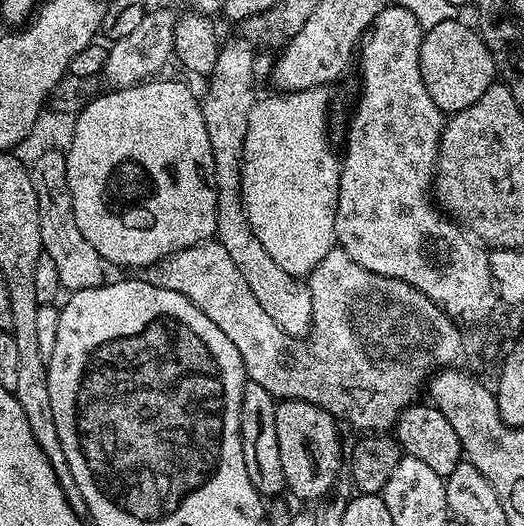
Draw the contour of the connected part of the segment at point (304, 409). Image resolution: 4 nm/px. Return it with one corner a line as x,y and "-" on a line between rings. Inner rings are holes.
289,398
280,401
275,407
277,420
277,452
281,452
281,469
285,472
287,490
299,498
319,498
335,482
335,469
339,466
339,430
336,419
314,406
311,402
303,402
300,398

